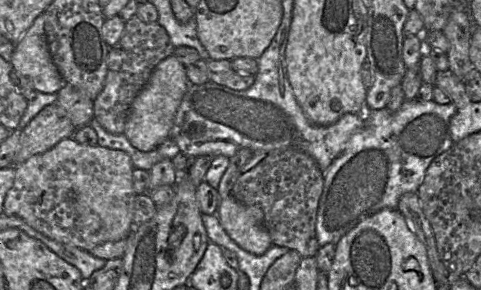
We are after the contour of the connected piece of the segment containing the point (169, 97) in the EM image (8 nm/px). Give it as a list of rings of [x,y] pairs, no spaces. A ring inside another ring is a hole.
[[[175,55],[168,56],[156,65],[149,80],[135,97],[125,124],[124,135],[133,147],[148,152],[170,138],[176,111],[189,84],[185,66]]]

